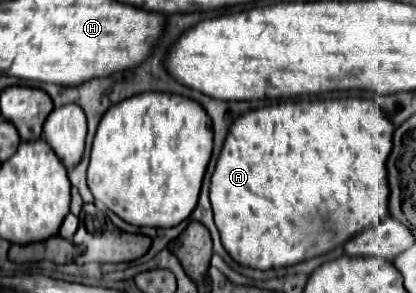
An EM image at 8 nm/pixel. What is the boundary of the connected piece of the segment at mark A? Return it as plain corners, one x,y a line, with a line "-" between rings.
338,98
338,100
284,100
291,102
278,102
250,110
244,116
240,116
224,142
222,154
218,158
216,170
212,174
212,184
210,184
210,202
214,208
214,220
222,236
222,244
226,246
226,252
242,266
258,268
258,270
270,270
270,268
282,268
282,266
292,266
304,260
310,260
314,256
326,254
334,250
338,244
344,244
348,238
354,234
376,226
386,214
388,214
388,198
390,198
390,188
388,188
388,170
386,170
386,160
392,152
392,134
394,126
392,122
382,114
382,110
376,106
372,100
360,100
360,98

